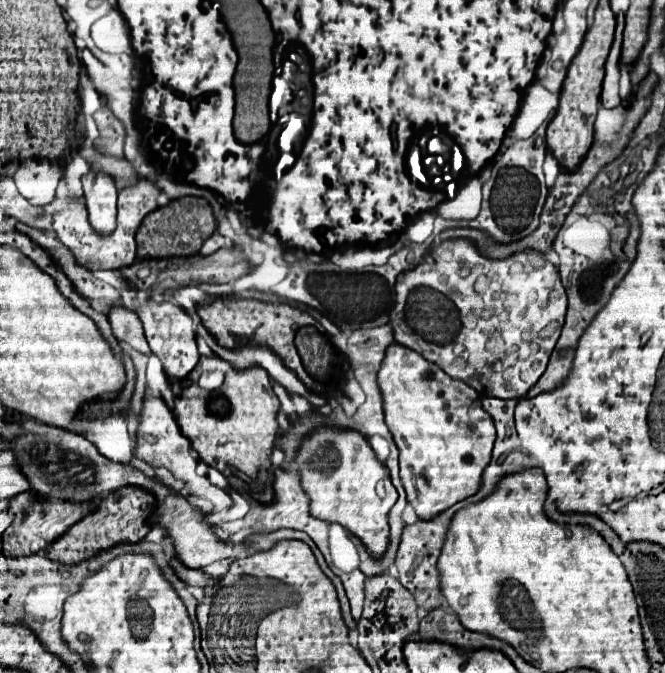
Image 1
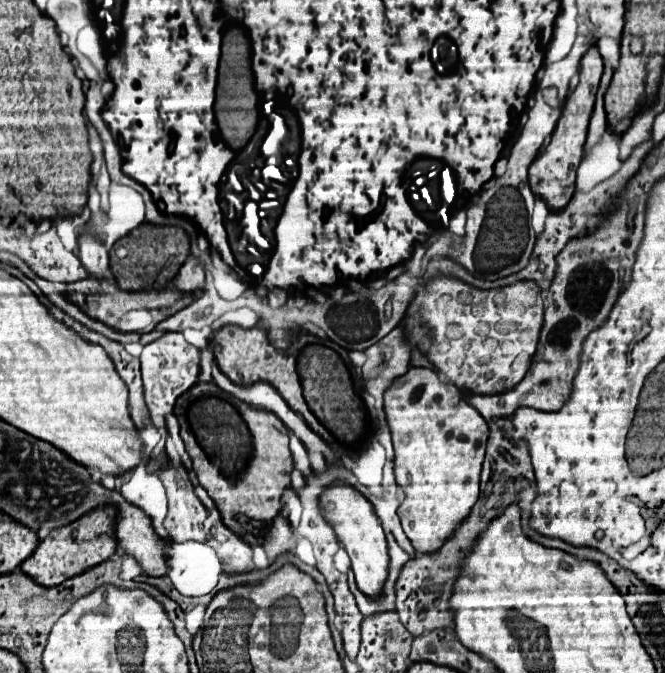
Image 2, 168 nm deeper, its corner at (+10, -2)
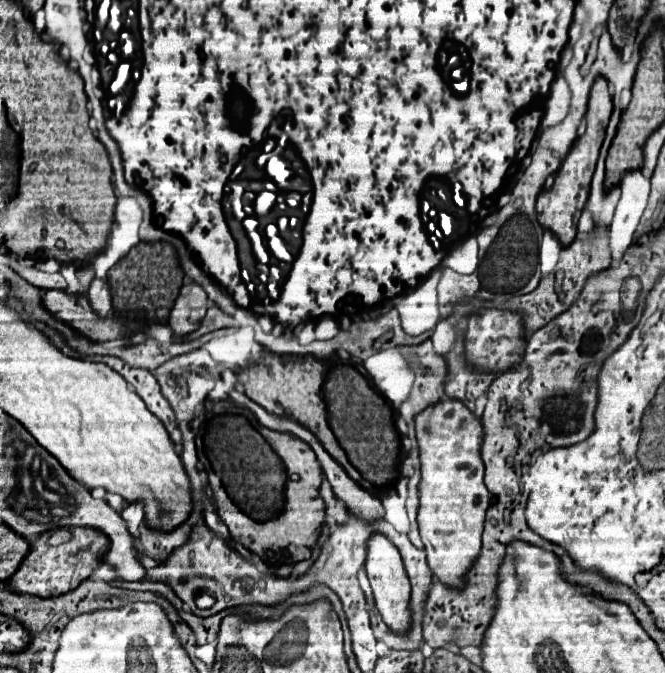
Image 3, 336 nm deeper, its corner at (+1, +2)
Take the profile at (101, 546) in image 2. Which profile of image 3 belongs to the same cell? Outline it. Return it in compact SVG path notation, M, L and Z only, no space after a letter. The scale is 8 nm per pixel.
M56 528L44 532L36 542L32 542L28 556L22 560L20 568L8 580L8 584L20 594L34 594L42 598L64 594L68 590L74 590L102 564L106 548L108 540L96 528Z

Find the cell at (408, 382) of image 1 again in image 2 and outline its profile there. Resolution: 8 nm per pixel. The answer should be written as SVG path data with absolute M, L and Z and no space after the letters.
M409 368L401 380L395 380L393 388L385 392L385 414L395 446L395 478L405 492L405 500L401 502L397 514L415 552L435 554L469 516L479 498L479 474L489 436L487 422L473 406L467 404L461 390L453 384L443 384L439 376L427 368Z

